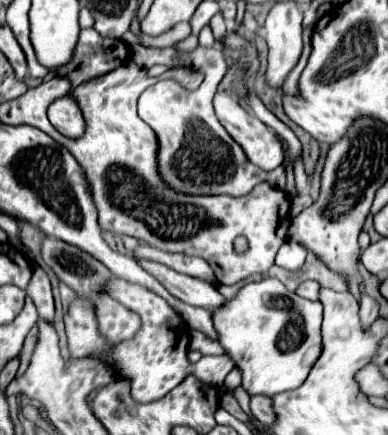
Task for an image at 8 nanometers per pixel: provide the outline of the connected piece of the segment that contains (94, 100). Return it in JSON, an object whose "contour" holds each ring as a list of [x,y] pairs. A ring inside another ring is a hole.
{"contour":[[[127,61],[121,67],[83,83],[83,95],[79,93],[79,87],[71,91],[71,83],[65,77],[43,81],[39,87],[33,87],[19,97],[19,101],[23,99],[23,107],[17,103],[17,113],[23,109],[27,125],[39,127],[57,143],[67,147],[85,169],[95,205],[99,205],[103,231],[129,235],[163,251],[203,257],[213,265],[219,283],[237,283],[249,275],[267,273],[273,267],[277,249],[287,241],[287,237],[277,235],[281,225],[281,207],[287,207],[287,193],[269,185],[257,185],[243,197],[191,197],[167,189],[157,175],[155,133],[137,115],[137,99],[153,83],[157,83],[157,77],[149,77],[145,69]],[[67,93],[75,95],[87,123],[85,135],[79,139],[61,135],[49,123],[45,113],[51,99],[59,99]],[[113,197],[129,197],[129,215],[121,205],[113,203]],[[239,235],[249,239],[249,251],[243,255],[237,255],[233,249],[233,241]]]}

